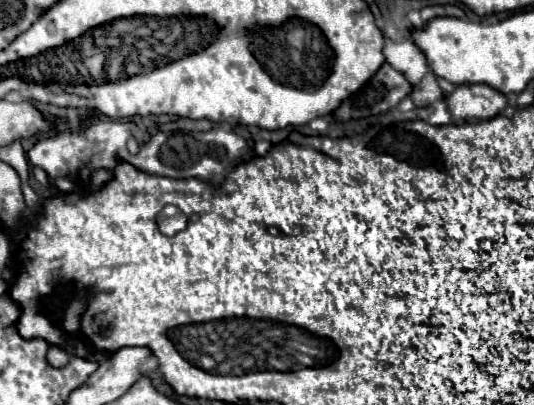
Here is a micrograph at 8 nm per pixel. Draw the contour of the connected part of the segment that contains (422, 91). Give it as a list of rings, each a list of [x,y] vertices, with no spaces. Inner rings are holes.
[[[427,73],[423,81],[413,87],[411,99],[415,101],[417,107],[429,107],[433,101],[445,99],[445,91],[439,87],[437,77],[433,77],[433,73]]]

